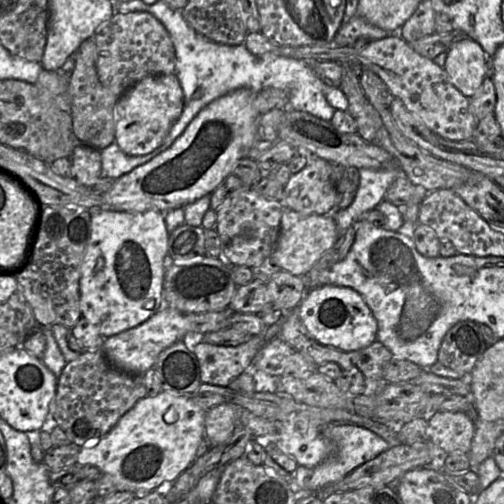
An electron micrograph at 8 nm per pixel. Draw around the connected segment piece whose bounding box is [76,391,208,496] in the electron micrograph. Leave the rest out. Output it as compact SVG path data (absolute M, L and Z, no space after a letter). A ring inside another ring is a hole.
M161 391L156 396L146 395L119 419L97 445L90 445L95 440L85 442L80 448L76 464L93 465L103 474L111 475L118 491L130 491L137 496L145 496L159 486L170 485L196 460L198 447L205 438L207 411L190 396L173 395L167 391Z

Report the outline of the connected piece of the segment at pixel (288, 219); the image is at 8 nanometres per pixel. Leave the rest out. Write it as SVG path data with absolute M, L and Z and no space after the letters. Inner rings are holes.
M284 208L279 238L270 257L282 268L296 276L304 276L336 244L340 235L331 214L304 215Z

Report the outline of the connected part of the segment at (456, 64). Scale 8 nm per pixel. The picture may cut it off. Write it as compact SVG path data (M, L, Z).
M463 38L446 52L444 70L449 81L466 97L472 98L487 74L487 56L482 46Z

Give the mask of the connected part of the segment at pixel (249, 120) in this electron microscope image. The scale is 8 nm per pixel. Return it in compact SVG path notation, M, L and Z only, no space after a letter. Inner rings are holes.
M239 88L210 102L199 111L169 148L114 180L112 188L103 194L104 207L119 212L143 213L148 210L167 212L174 208L184 208L197 199L210 195L231 174L235 163L247 157L253 144L255 122L258 116L262 115L254 108L256 93L258 92L248 88Z

